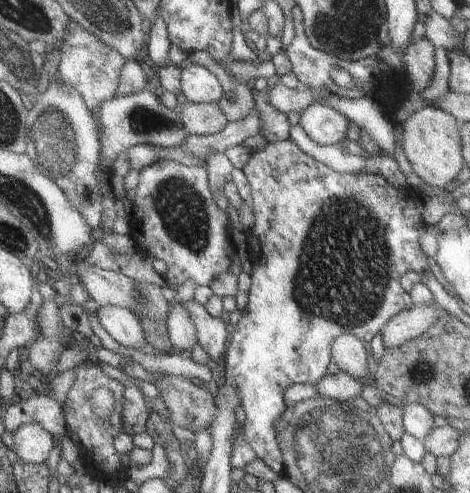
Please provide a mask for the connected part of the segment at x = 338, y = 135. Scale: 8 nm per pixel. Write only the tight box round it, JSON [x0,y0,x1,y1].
[299,103,349,145]

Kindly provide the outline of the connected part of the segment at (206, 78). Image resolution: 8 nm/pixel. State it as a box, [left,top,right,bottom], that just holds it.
[180,63,221,102]

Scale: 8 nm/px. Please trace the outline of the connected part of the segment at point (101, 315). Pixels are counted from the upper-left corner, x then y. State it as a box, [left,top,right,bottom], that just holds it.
[95,304,146,351]

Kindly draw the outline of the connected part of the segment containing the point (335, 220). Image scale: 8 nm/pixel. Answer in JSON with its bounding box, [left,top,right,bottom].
[223,142,432,475]

